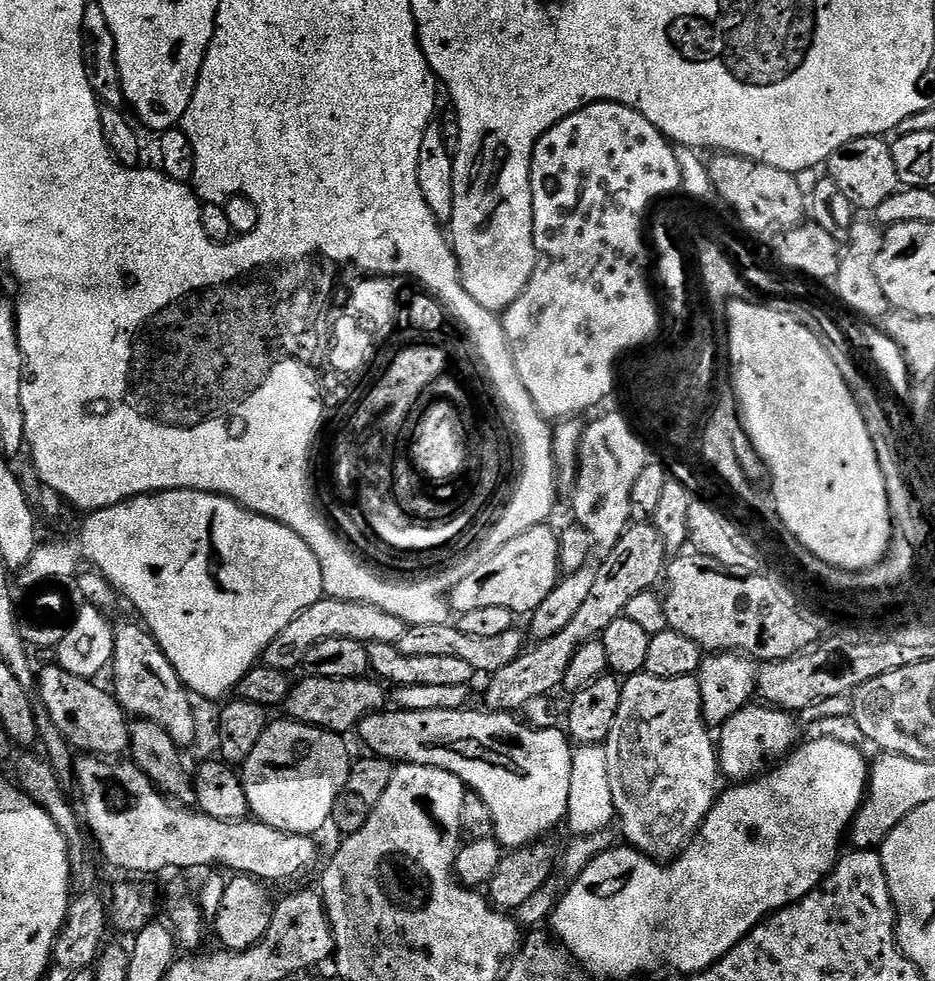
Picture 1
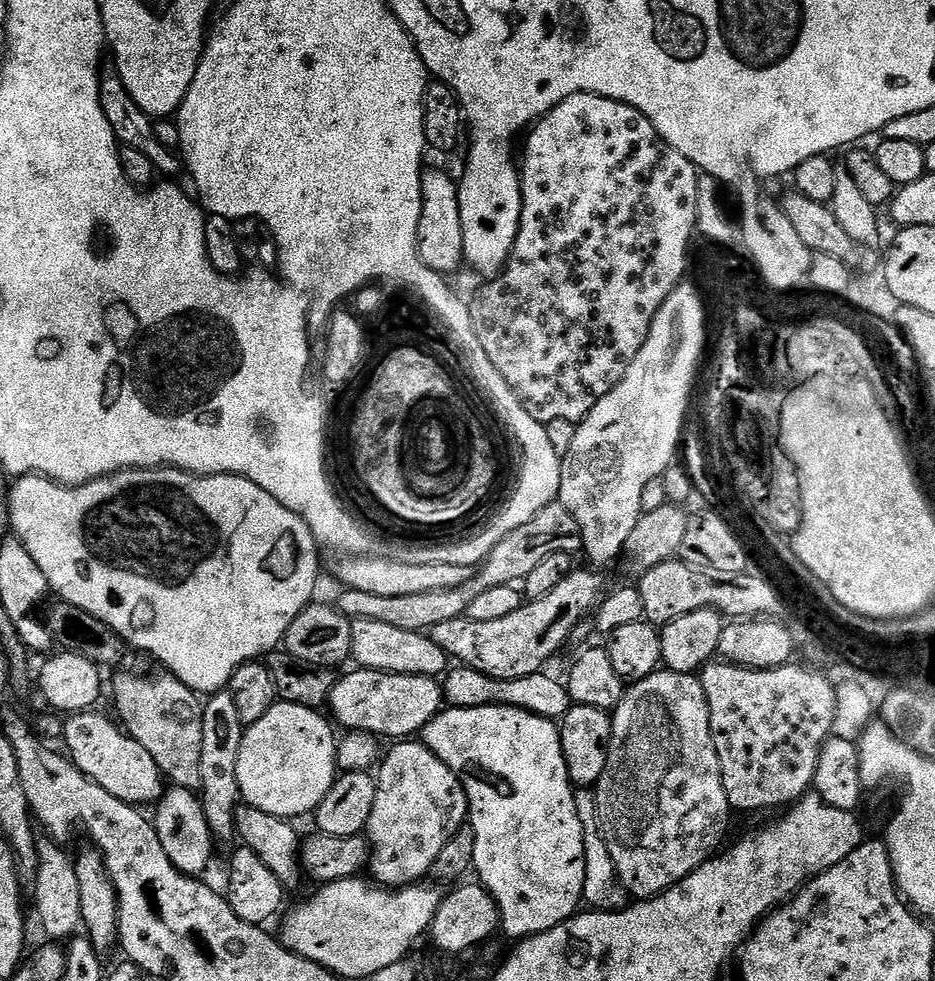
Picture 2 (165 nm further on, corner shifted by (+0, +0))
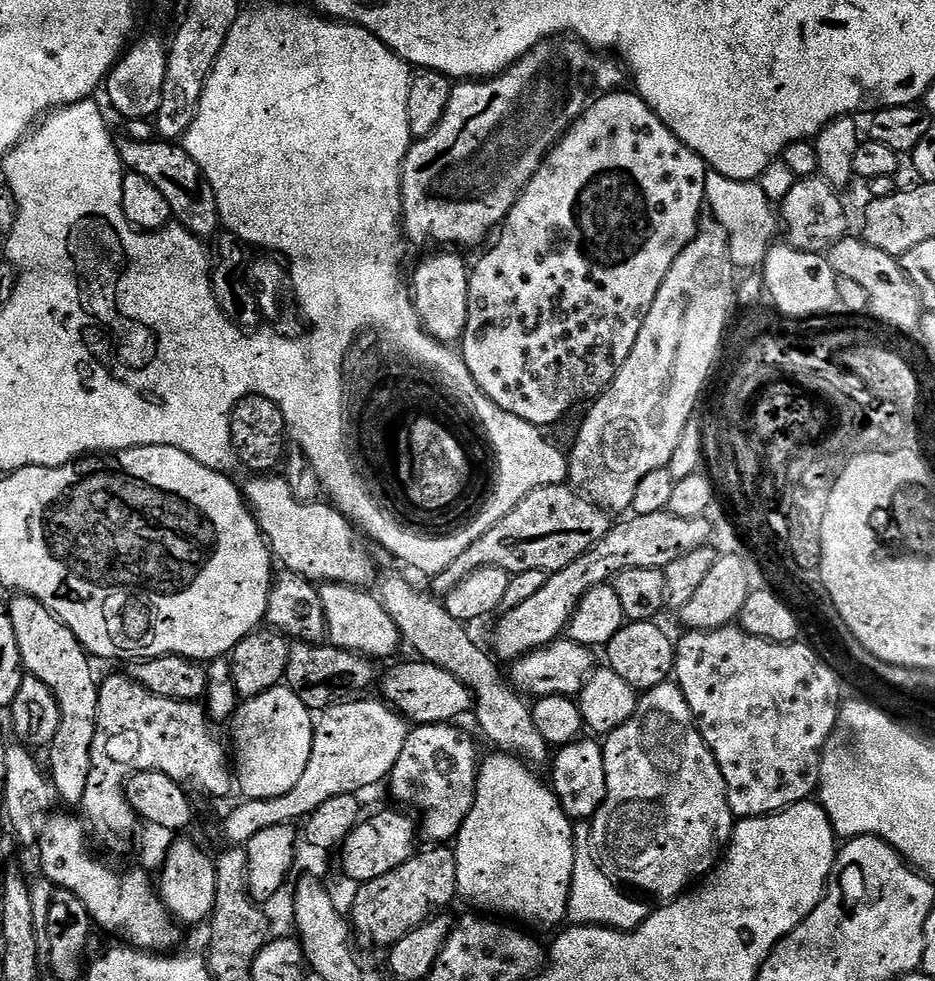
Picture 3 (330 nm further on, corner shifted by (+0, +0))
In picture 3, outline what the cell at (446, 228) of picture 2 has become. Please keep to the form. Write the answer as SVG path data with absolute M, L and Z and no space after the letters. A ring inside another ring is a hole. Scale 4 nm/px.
M436 250L421 262L410 278L410 295L420 315L424 331L435 341L456 342L461 339L468 321L469 261L455 256L452 250Z

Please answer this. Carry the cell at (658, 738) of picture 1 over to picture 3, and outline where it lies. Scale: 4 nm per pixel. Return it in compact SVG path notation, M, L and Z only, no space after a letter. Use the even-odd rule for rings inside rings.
M674 682L659 684L643 693L636 701L632 717L607 733L602 747L606 762L606 798L590 821L595 851L612 863L611 871L626 883L657 896L657 901L675 900L689 885L716 867L732 838L734 815L722 770L696 729L690 706Z

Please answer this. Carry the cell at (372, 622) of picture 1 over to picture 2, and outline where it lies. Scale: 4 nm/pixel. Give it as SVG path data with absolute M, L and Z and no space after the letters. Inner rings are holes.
M555 502L546 506L540 513L534 515L534 520L518 530L507 534L469 575L468 581L457 588L434 590L426 594L402 594L398 598L382 598L382 594L366 594L363 590L349 588L341 591L338 607L349 620L373 620L386 622L386 626L395 626L398 630L427 633L442 622L450 622L450 618L464 615L466 606L478 598L485 590L494 590L494 586L516 584L522 582L542 562L542 558L550 558L550 554L563 552L579 553L584 546L584 539L578 530L578 522L574 522L574 514L566 510L563 504Z

